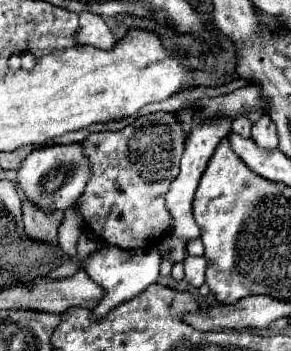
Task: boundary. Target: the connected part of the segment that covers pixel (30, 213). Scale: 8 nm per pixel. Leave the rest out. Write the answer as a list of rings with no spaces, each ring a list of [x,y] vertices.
[[[23,200],[23,222],[27,236],[37,242],[45,242],[51,246],[57,246],[57,228],[63,222],[63,212],[53,212],[53,216],[47,216],[43,210],[35,208],[31,202]]]

